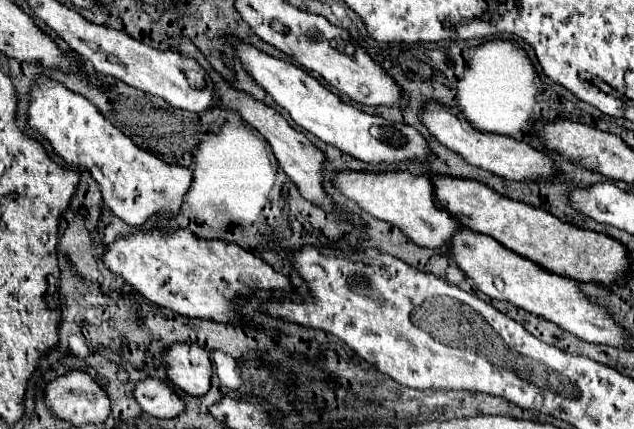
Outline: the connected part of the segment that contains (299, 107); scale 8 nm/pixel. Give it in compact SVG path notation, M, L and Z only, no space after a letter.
M228 37L228 43L234 47L236 55L240 57L246 71L274 97L274 101L284 107L290 117L308 133L316 135L320 141L338 147L342 153L348 153L364 163L378 165L378 163L398 163L398 161L424 161L430 157L430 147L424 135L406 123L388 121L378 115L368 115L348 103L344 103L336 93L326 89L316 77L312 77L302 67L276 59L258 51L252 45L242 43L236 37Z

